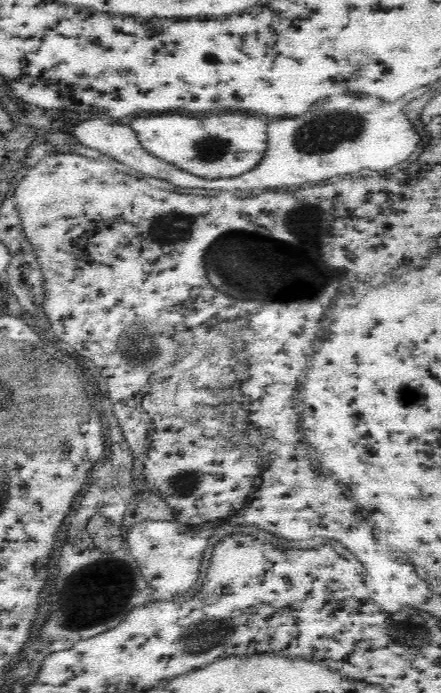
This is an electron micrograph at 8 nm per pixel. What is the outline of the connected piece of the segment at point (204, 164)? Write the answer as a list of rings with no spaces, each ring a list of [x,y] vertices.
[[[162,114],[152,118],[136,118],[130,127],[144,151],[180,171],[206,180],[236,178],[250,172],[262,160],[266,150],[267,124],[250,114],[220,114],[206,118]]]

